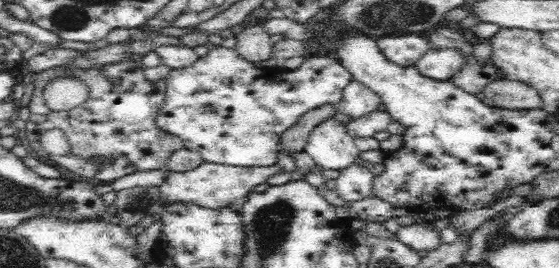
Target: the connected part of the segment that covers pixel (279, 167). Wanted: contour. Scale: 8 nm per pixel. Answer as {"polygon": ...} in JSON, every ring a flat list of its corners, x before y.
{"polygon":[[278,150,276,163,268,167,236,167,231,165,220,165,215,163,202,162,196,169,190,171,175,172,166,169,164,181,162,181,161,197,167,199,167,203,176,203,182,201,185,203,195,203,200,207,218,208,228,206,237,201,243,201,244,198,253,189,262,183,266,183,269,177,276,173,293,173,297,175,294,159,286,157,283,150]]}

